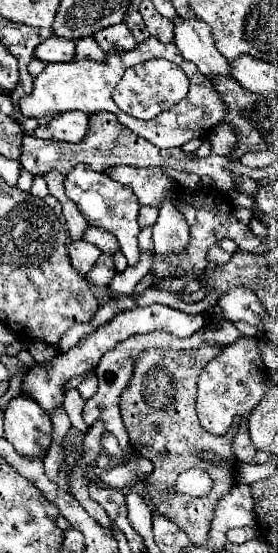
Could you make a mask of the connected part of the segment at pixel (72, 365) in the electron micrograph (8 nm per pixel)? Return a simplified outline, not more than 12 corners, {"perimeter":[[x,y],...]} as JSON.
{"perimeter":[[166,305],[118,313],[66,353],[34,365],[22,393],[46,413],[72,377],[138,333],[190,337],[204,315]]}

